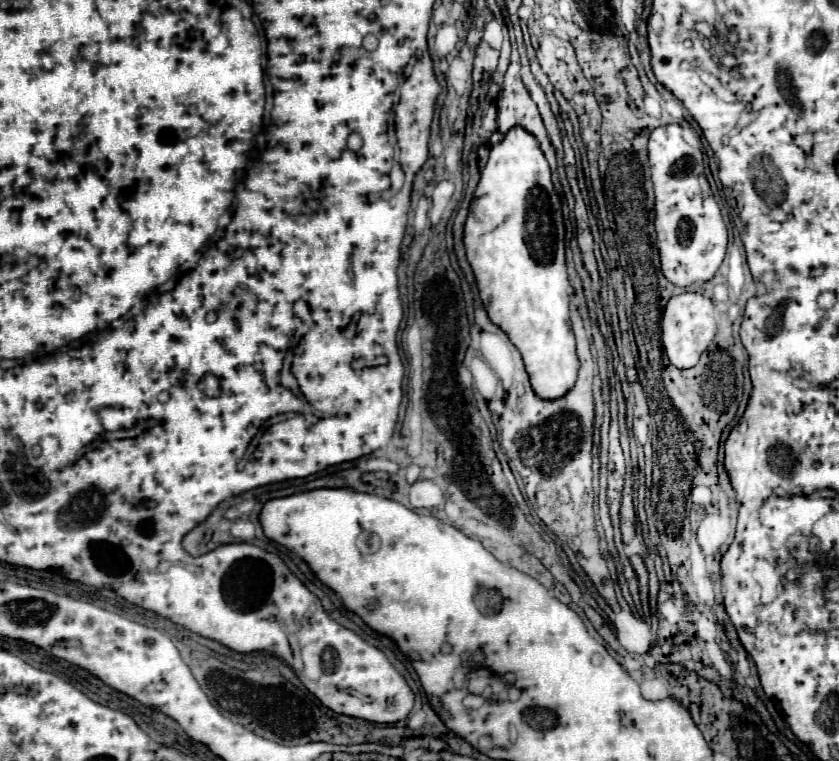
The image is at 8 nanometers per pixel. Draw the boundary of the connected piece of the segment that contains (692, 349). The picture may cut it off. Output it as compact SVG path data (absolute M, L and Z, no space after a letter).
M682 293L672 297L662 313L662 345L672 365L678 369L694 367L700 359L700 355L706 351L710 341L716 335L716 315L714 315L714 303L706 299L700 293Z

